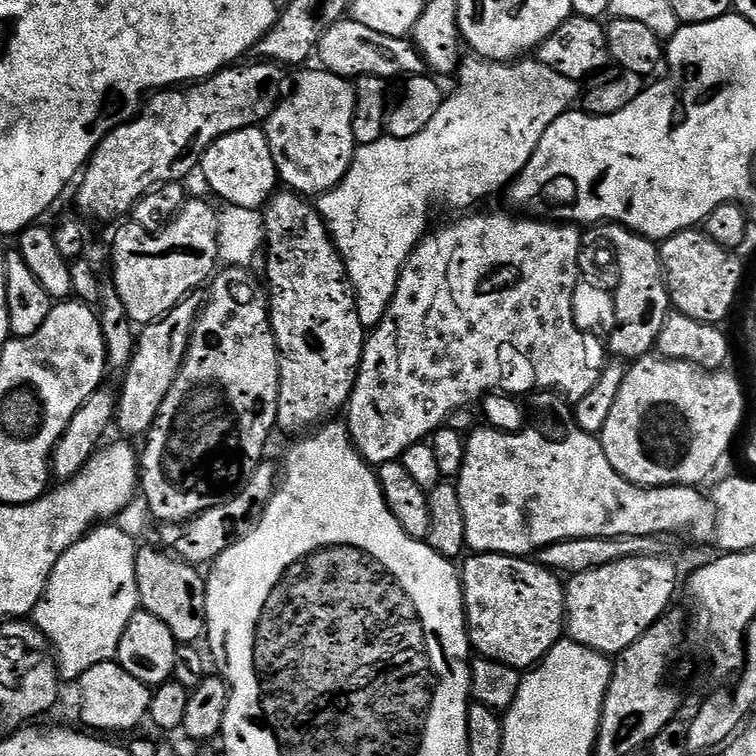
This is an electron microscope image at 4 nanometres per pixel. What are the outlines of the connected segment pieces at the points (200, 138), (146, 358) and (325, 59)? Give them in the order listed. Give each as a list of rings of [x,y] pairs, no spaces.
[[[245,62],[237,63],[235,66],[229,66],[223,68],[221,72],[216,72],[212,76],[208,77],[207,80],[198,80],[187,86],[177,86],[171,90],[160,90],[151,97],[152,101],[144,108],[144,113],[140,117],[137,115],[135,118],[129,119],[127,122],[121,122],[116,125],[116,129],[113,132],[108,133],[108,137],[98,147],[96,152],[92,155],[91,160],[88,161],[86,167],[83,169],[82,175],[79,177],[78,185],[80,189],[76,192],[76,204],[79,215],[84,218],[93,216],[96,220],[116,220],[119,221],[121,218],[127,217],[131,213],[132,208],[142,197],[151,192],[152,189],[158,187],[159,184],[171,184],[173,182],[183,182],[190,170],[194,167],[200,166],[200,159],[206,154],[206,150],[217,140],[222,138],[226,134],[231,132],[237,132],[243,128],[255,128],[263,125],[267,121],[268,115],[276,109],[278,101],[281,99],[282,93],[285,91],[284,88],[284,72],[285,69],[281,65],[275,62],[256,62],[260,64],[244,64]]]
[[[196,294],[186,297],[177,308],[172,308],[162,319],[143,325],[132,360],[122,373],[124,386],[119,388],[116,402],[114,424],[126,435],[144,438],[154,426],[154,418],[158,418],[158,410],[162,402],[166,402],[166,394],[170,394],[170,386],[174,386],[174,378],[188,353],[192,331],[196,329],[196,320],[202,307],[201,297],[200,300],[198,297]]]
[[[345,18],[334,22],[326,34],[322,34],[322,42],[318,49],[318,60],[329,72],[345,78],[373,76],[392,82],[395,76],[407,78],[425,75],[424,60],[411,39],[390,34],[378,34],[378,30],[370,30],[370,26],[362,26],[362,22]]]

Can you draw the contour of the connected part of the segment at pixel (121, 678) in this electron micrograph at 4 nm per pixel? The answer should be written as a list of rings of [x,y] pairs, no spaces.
[[[107,660],[98,666],[90,666],[90,670],[86,670],[86,674],[80,676],[78,687],[80,687],[80,716],[89,724],[87,725],[89,729],[99,730],[101,733],[128,732],[131,728],[138,727],[140,723],[145,723],[153,689],[138,682],[138,678],[126,674],[126,670],[122,670],[120,664]]]

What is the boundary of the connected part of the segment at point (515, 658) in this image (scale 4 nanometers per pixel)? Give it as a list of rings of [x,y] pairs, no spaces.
[[[482,552],[469,555],[464,562],[464,568],[462,564],[459,574],[460,582],[464,586],[464,616],[468,620],[468,642],[471,651],[477,657],[502,662],[506,666],[521,670],[528,670],[539,664],[566,632],[565,585],[561,577],[549,568],[537,564],[535,559],[522,556]]]

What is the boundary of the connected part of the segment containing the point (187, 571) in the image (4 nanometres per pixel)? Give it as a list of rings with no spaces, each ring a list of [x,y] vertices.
[[[141,547],[136,553],[136,577],[140,608],[154,614],[154,618],[170,626],[177,645],[195,645],[199,636],[205,635],[208,619],[206,618],[206,580],[199,576],[197,569],[185,560],[177,558],[163,547]]]

